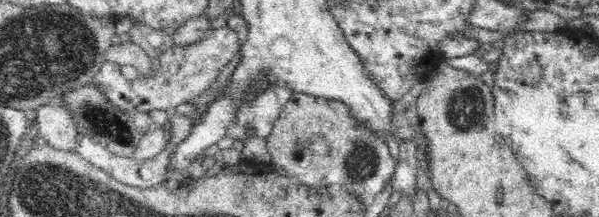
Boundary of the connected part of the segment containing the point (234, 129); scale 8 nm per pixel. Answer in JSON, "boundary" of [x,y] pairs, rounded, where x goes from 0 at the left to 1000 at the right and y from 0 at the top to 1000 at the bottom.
{"boundary":[[[454,382],[451,401],[431,433],[416,479],[409,456],[397,475],[394,558],[381,585],[377,627],[392,645],[411,650],[411,594],[422,585],[426,627],[446,636],[457,585],[457,562],[467,539],[477,470],[489,438],[482,401]]]}

